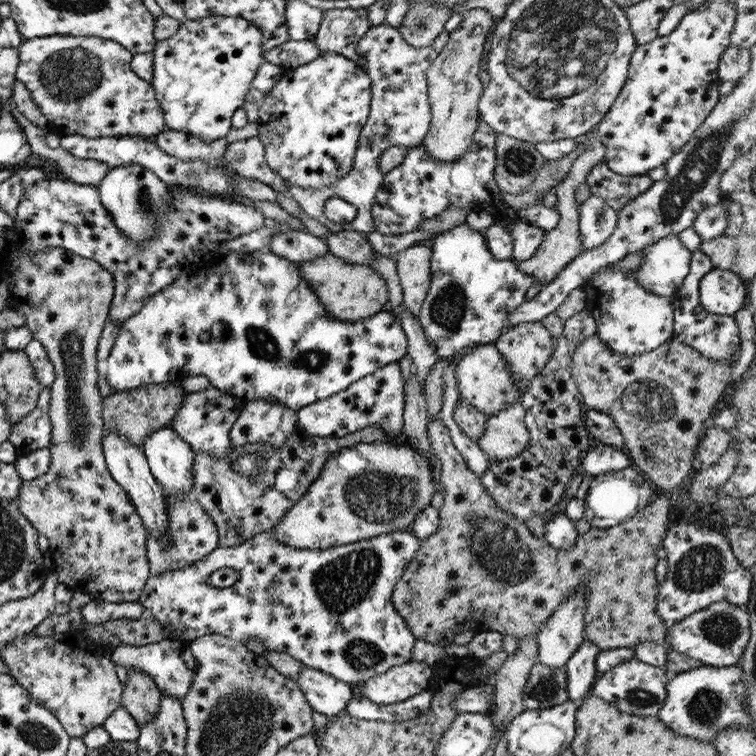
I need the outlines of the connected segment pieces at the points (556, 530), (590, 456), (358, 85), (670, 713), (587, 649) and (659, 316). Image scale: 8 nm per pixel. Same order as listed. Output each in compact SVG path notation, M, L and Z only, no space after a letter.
M560 509L546 517L545 541L554 548L570 551L577 543L579 535L575 521L569 519Z
M594 442L588 454L581 461L579 471L590 473L594 476L619 471L630 466L633 466L632 460L624 450Z
M321 52L320 56L316 57L316 60L309 62L308 64L302 64L299 68L294 68L290 72L286 73L286 76L274 85L270 92L265 96L262 105L259 108L258 134L257 137L262 141L265 153L266 164L274 170L280 178L283 178L287 184L295 184L300 188L309 188L310 190L317 191L320 188L334 184L337 180L347 176L348 172L352 168L355 161L355 154L358 146L358 139L363 129L363 126L367 123L369 117L371 105L371 81L366 75L366 72L362 68L358 67L353 60L348 60L344 56L340 56L335 52Z
M704 665L670 676L667 682L666 700L657 715L676 734L706 744L715 744L717 736L727 728L741 726L748 730L754 730L752 713L749 711L749 706L744 703L746 692L742 666Z
M585 641L565 664L568 677L567 692L569 701L581 704L591 696L591 688L599 674L596 672L595 660L601 650L592 641Z
M608 267L585 277L579 288L585 292L586 308L597 320L597 336L613 352L636 356L672 340L673 297L663 297L639 285L634 271Z

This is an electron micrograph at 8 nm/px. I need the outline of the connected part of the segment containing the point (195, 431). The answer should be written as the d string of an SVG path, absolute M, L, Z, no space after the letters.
M212 386L200 392L184 393L178 414L174 417L171 426L192 451L206 452L212 458L224 458L234 448L230 441L230 430L240 415L241 408L244 407L245 403L241 400L236 400L233 396Z

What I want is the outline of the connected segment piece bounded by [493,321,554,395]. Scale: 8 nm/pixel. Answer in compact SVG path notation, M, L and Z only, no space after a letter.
M541 321L518 323L502 333L493 344L507 362L512 380L522 395L554 350L552 335Z

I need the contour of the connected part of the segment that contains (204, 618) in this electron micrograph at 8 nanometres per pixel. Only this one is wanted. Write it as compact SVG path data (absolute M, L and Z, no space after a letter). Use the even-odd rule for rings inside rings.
M411 530L394 531L393 533L381 534L378 537L372 537L368 540L360 540L353 544L341 545L338 547L330 548L328 550L300 550L298 548L288 548L282 546L273 532L264 531L255 534L250 540L240 544L240 546L230 546L230 548L216 548L206 559L198 561L190 565L184 570L175 570L163 572L156 576L151 576L142 589L139 602L148 611L148 615L154 615L162 625L168 625L176 629L181 634L181 638L186 640L193 640L196 637L204 636L208 633L220 633L228 635L234 640L245 642L246 639L260 639L261 643L267 650L278 650L278 652L286 652L299 660L302 664L327 672L329 675L334 676L344 683L356 686L362 684L365 680L376 676L377 674L384 674L396 666L406 664L413 660L413 646L415 645L416 638L410 632L407 622L395 611L391 598L394 592L396 583L404 574L407 564L412 561L420 549L420 539ZM230 568L237 571L237 582L228 588L214 588L209 582L208 577L211 572L216 569Z

